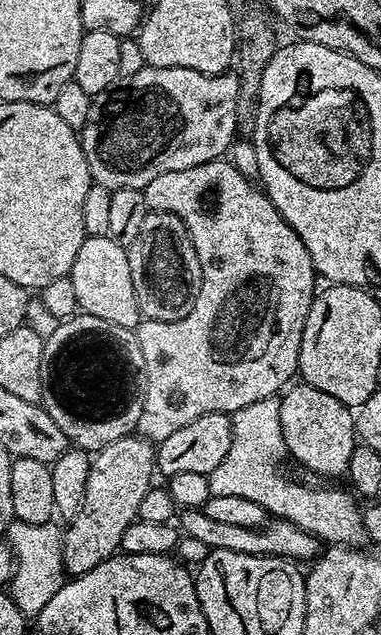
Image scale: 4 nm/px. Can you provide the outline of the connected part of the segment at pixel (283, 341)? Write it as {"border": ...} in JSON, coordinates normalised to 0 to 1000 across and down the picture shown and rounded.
{"border":[[[598,252],[522,258],[512,265],[480,265],[470,271],[428,271],[428,277],[407,277],[407,283],[396,283],[396,290],[386,290],[375,298],[381,320],[391,323],[394,331],[436,331],[470,340],[470,346],[480,346],[480,353],[512,384],[512,397],[522,403],[522,422],[528,424],[522,466],[512,466],[512,479],[501,485],[501,491],[491,491],[491,498],[457,507],[375,504],[354,521],[381,569],[375,649],[365,655],[357,682],[367,688],[388,690],[404,699],[417,699],[428,693],[438,693],[438,687],[449,687],[449,680],[470,680],[470,674],[491,674],[491,668],[522,661],[522,655],[543,655],[546,652],[609,655],[680,630],[701,630],[735,622],[761,606],[764,597],[759,594],[766,589],[772,594],[782,587],[780,569],[795,535],[795,510],[806,510],[806,491],[816,485],[824,461],[837,450],[837,433],[822,424],[816,397],[806,397],[795,378],[785,378],[785,372],[769,364],[764,353],[753,353],[753,346],[743,346],[743,340],[722,328],[722,321],[711,321],[693,298],[677,296],[656,282],[638,279],[625,271],[622,263]]]}

